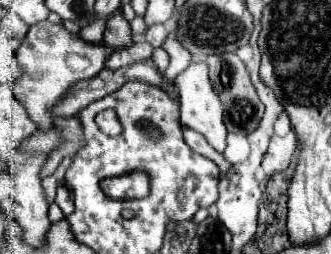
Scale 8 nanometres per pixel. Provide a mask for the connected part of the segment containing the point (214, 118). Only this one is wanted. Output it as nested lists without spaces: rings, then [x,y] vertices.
[[[192,62],[182,76],[176,80],[178,94],[180,94],[180,120],[184,126],[200,132],[206,136],[210,146],[218,152],[224,152],[226,148],[226,126],[222,120],[222,104],[218,100],[218,94],[212,90],[210,78],[208,78],[208,66],[204,62]]]

